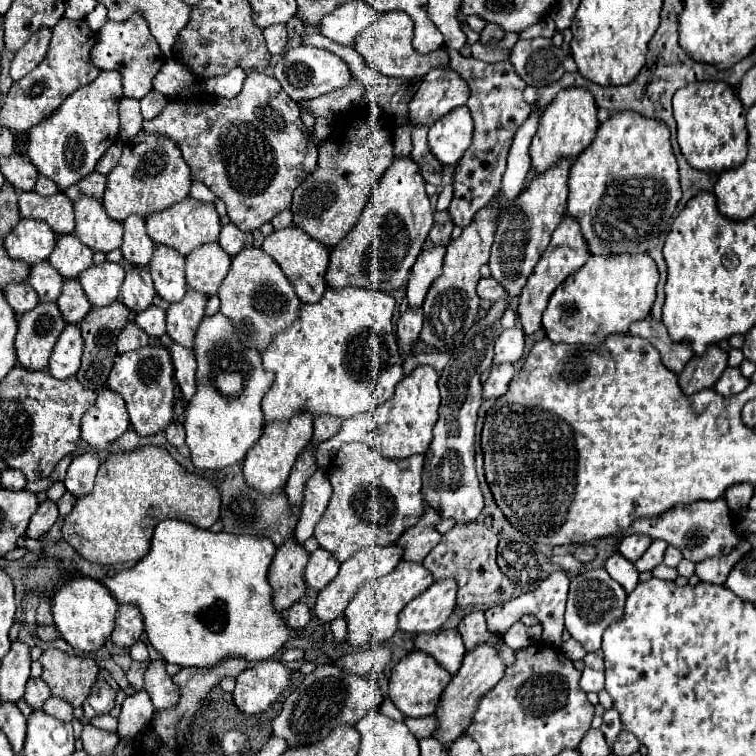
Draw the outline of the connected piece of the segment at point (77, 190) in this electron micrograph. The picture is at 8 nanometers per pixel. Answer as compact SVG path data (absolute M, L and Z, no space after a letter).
M91 173L87 175L85 179L81 179L79 183L75 183L75 187L67 187L67 191L63 191L71 201L75 201L79 195L89 195L89 197L95 197L95 199L101 199L103 197L103 191L105 191L105 175L101 173Z

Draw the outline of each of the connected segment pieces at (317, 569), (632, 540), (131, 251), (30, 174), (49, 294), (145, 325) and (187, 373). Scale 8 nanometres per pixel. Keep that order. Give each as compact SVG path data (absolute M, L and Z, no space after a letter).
M319 547L309 555L309 563L305 567L305 581L319 591L339 573L339 567L341 563L331 555L331 551Z
M627 535L621 539L621 545L619 545L619 553L629 559L631 563L635 563L651 545L653 539L649 539L647 535Z
M131 215L123 221L123 227L125 227L125 239L121 251L125 261L133 265L147 265L153 255L155 243L147 235L145 219L139 219L139 215Z
M9 155L1 161L1 173L17 191L31 191L37 181L37 167L23 155Z
M47 261L31 267L27 281L31 283L31 287L35 287L41 301L57 301L63 287L63 277Z
M147 307L145 311L137 313L135 323L151 337L161 337L165 333L165 311L161 307Z
M171 341L169 351L171 351L173 367L175 367L175 381L179 383L183 397L189 401L195 393L195 371L197 371L195 355L191 349L185 349L183 345L179 345L175 341Z

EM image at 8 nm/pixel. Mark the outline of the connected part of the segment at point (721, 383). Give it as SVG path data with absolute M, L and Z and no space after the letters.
M727 367L721 375L721 379L715 385L715 391L721 395L733 395L743 391L749 385L749 379L745 379L739 371L739 367Z

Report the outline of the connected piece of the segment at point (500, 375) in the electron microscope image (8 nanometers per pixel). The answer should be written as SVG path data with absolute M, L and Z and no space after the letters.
M495 365L495 367L491 367L491 375L489 375L487 383L483 385L483 399L505 395L513 377L515 377L513 365Z

